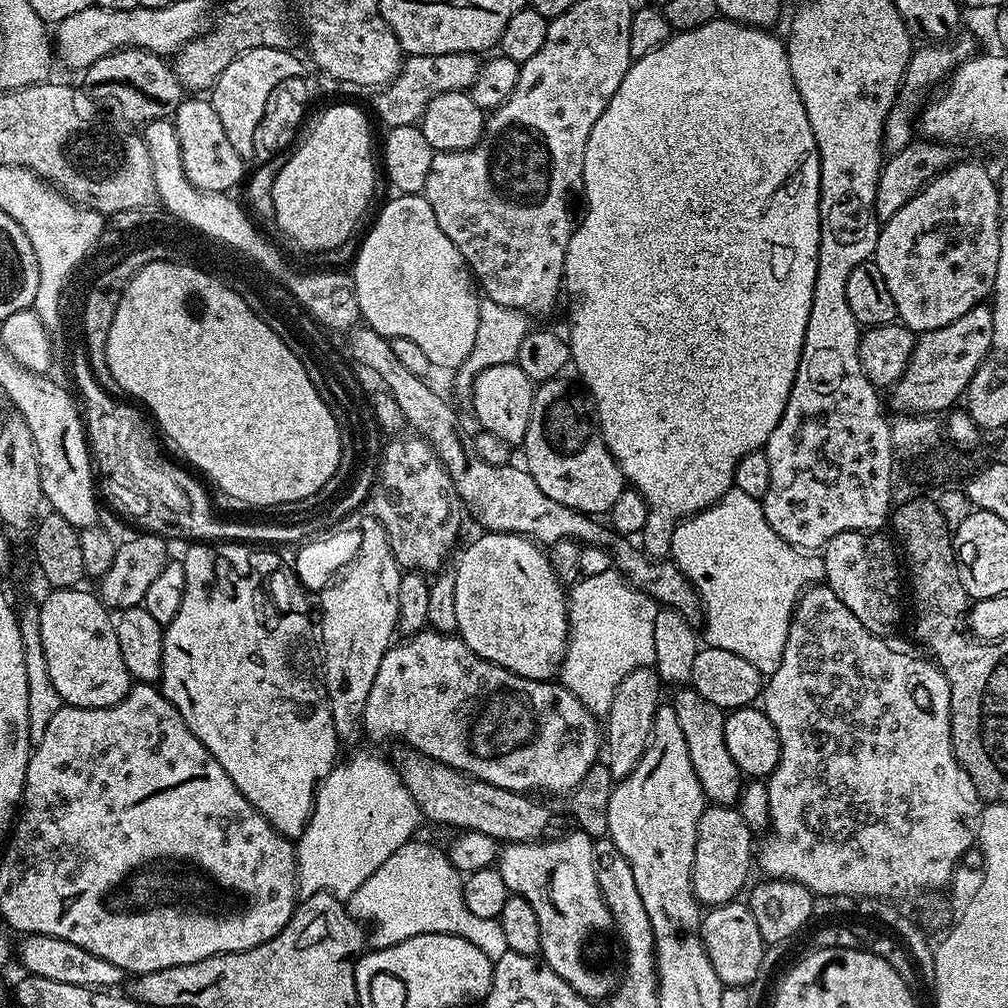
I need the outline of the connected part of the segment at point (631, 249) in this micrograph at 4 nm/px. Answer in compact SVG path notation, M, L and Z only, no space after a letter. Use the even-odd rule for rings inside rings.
M717 18L697 28L677 31L669 36L662 46L658 46L658 50L650 50L650 54L635 57L628 68L626 78L622 78L622 86L614 90L614 98L610 98L606 110L602 110L602 118L598 118L598 122L594 122L594 130L590 130L584 155L582 200L585 205L588 203L588 213L585 214L581 224L579 221L573 227L572 237L566 246L562 285L563 295L565 297L568 295L568 320L572 323L568 332L566 331L568 349L572 352L571 363L574 368L576 364L577 374L584 379L583 387L594 405L594 416L600 425L600 433L604 436L608 453L618 462L625 481L640 491L640 497L648 503L648 517L642 533L642 547L649 556L664 558L672 551L672 535L677 524L721 500L734 487L732 479L738 462L746 454L761 451L768 443L770 434L774 434L774 426L778 426L782 418L782 410L786 410L786 402L790 398L790 390L794 386L794 378L802 354L802 342L806 338L806 322L810 318L810 306L814 298L814 278L818 270L818 250L820 249L820 151L814 142L814 130L810 130L810 118L806 118L806 106L802 102L802 94L798 94L798 86L794 86L794 74L790 74L785 41L781 37L779 40L767 27L739 24L737 20Z

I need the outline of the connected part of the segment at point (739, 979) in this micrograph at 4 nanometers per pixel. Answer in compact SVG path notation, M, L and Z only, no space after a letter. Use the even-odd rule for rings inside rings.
M733 902L709 907L700 922L700 937L710 958L710 966L714 966L714 974L718 974L725 986L752 986L759 978L766 945L762 934L758 934L758 922L754 922L754 914L747 903Z

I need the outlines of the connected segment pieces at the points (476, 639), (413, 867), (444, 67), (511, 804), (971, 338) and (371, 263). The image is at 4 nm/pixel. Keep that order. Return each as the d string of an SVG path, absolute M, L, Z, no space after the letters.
M485 531L454 565L455 609L461 640L484 660L494 662L522 678L552 680L559 673L568 645L568 601L566 588L556 577L547 551L536 541L513 532Z
M419 838L394 850L347 899L346 907L355 920L370 929L373 949L394 946L418 934L448 932L474 942L474 946L494 962L508 952L499 919L477 918L466 910L461 872L443 851L439 852L434 845Z
M474 52L458 54L430 54L429 56L408 56L401 63L400 72L392 83L381 87L375 93L376 112L385 129L416 124L423 116L428 103L438 94L462 92L471 89L474 78L480 72L481 57Z
M400 746L394 759L396 772L401 776L410 797L420 808L425 821L434 820L448 828L465 832L481 832L504 844L531 844L537 840L559 840L565 835L564 820L552 808L539 804L539 799L522 792L511 792L490 782L474 780L454 770L448 764L425 756L412 746Z
M981 304L968 310L966 314L946 327L938 330L921 333L916 340L915 348L911 352L910 362L907 363L907 370L903 372L902 378L895 382L891 391L889 407L895 409L898 414L909 415L935 415L936 412L943 413L951 409L967 391L970 378L973 377L978 365L989 355L993 349L993 314L989 305Z
M396 194L381 210L368 232L368 237L358 244L358 251L351 269L356 283L358 306L363 323L378 334L389 338L410 338L430 358L433 369L455 370L464 364L474 350L474 334L478 334L478 310L481 297L472 269L462 258L458 246L446 238L430 202L423 194Z

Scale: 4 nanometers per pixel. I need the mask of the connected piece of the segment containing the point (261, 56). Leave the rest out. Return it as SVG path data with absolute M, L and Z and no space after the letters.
M259 48L246 50L216 79L210 89L210 99L214 106L214 114L222 122L222 130L226 130L226 139L233 144L234 150L245 162L254 157L254 134L265 113L266 102L278 82L286 78L300 78L304 74L304 64L296 57L295 51L286 48Z

